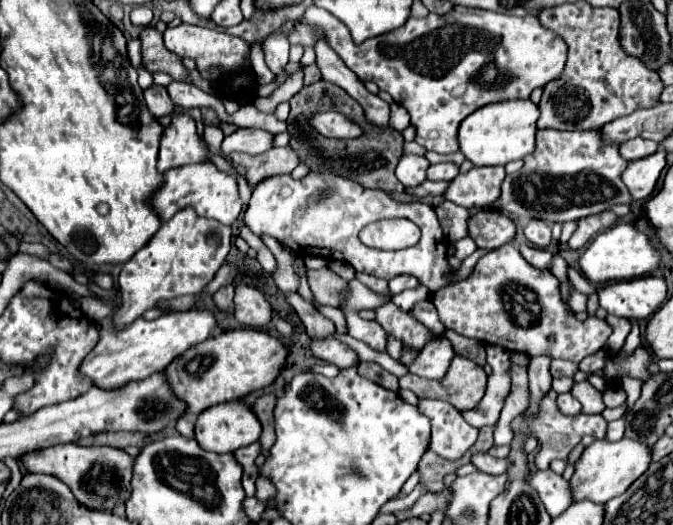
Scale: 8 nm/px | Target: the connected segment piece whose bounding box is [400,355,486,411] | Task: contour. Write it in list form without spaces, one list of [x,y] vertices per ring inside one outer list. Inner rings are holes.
[[[454,357],[448,373],[442,379],[424,379],[418,375],[400,377],[400,389],[414,391],[420,399],[442,399],[458,407],[458,411],[472,409],[484,395],[486,373],[472,359]]]

